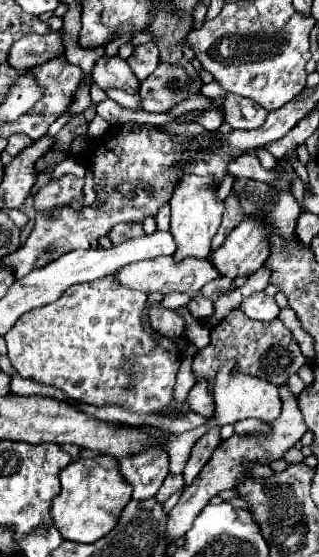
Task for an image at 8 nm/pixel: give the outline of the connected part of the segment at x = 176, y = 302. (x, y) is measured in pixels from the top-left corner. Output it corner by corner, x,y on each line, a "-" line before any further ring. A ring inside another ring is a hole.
169,293
167,297
163,297
161,303
167,309
179,309
179,307
185,307
189,301
191,301
189,293

